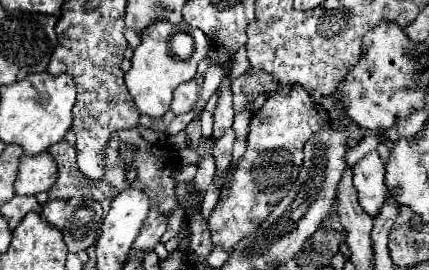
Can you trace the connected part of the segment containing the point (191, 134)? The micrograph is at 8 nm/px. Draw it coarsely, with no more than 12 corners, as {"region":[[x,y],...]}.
{"region":[[199,118],[187,128],[187,138],[191,138],[191,148],[199,146],[201,124]]}

